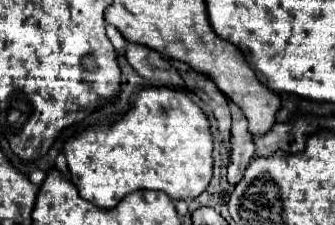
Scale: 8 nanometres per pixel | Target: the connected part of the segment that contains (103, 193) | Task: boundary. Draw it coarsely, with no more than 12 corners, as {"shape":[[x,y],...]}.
{"shape":[[142,89],[108,127],[66,141],[82,199],[142,189],[196,199],[212,179],[202,109]]}

